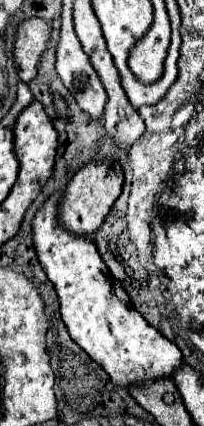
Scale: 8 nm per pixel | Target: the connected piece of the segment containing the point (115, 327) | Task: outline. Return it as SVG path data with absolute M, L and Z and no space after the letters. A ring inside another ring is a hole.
M60 193L50 195L36 211L32 221L32 241L40 265L60 297L60 313L70 337L96 363L100 363L110 379L120 387L148 379L172 377L182 363L180 349L162 337L158 329L148 325L148 321L134 309L122 283L112 277L102 261L92 237L74 235L62 227L58 219L60 197Z

